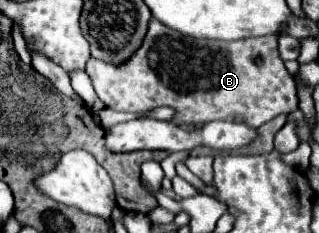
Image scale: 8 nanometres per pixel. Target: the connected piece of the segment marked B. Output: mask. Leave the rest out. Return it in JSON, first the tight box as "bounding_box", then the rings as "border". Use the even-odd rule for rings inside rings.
{"bounding_box":[86,18,298,128],"border":[[[152,18],[142,46],[128,60],[110,64],[90,58],[86,74],[108,108],[140,114],[156,106],[170,106],[176,110],[170,120],[176,126],[190,124],[196,114],[224,114],[226,120],[258,128],[282,112],[290,114],[298,106],[296,82],[280,58],[278,36],[274,34],[234,42],[196,40],[172,32]]]}

